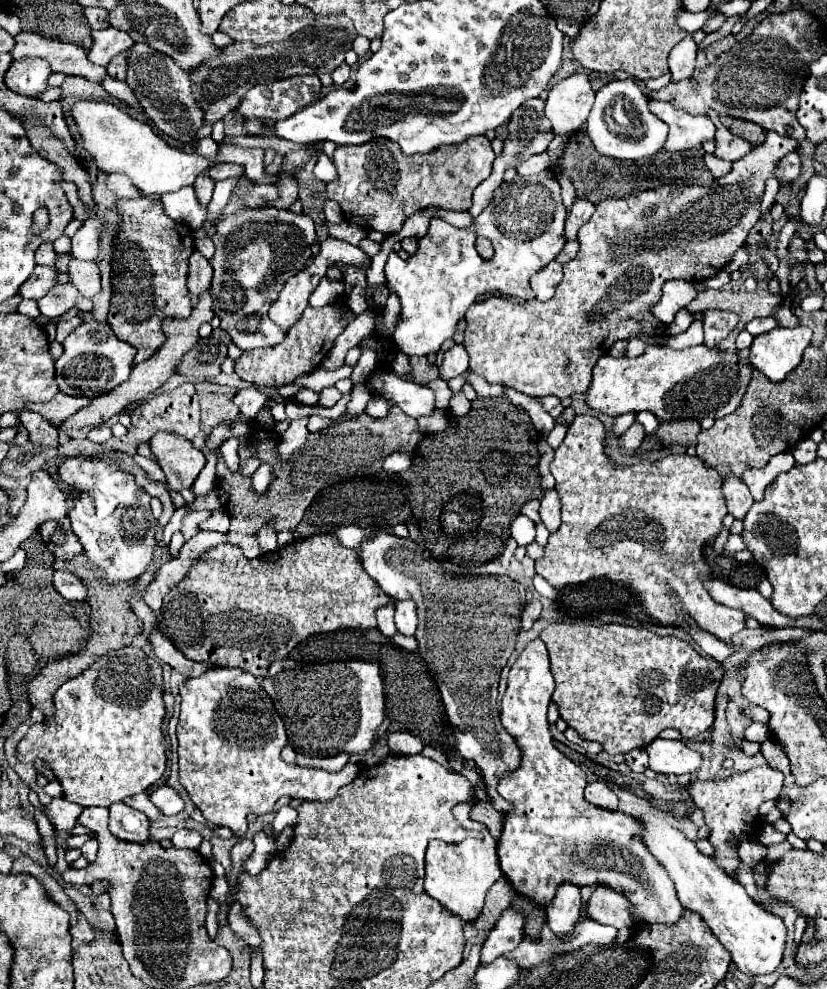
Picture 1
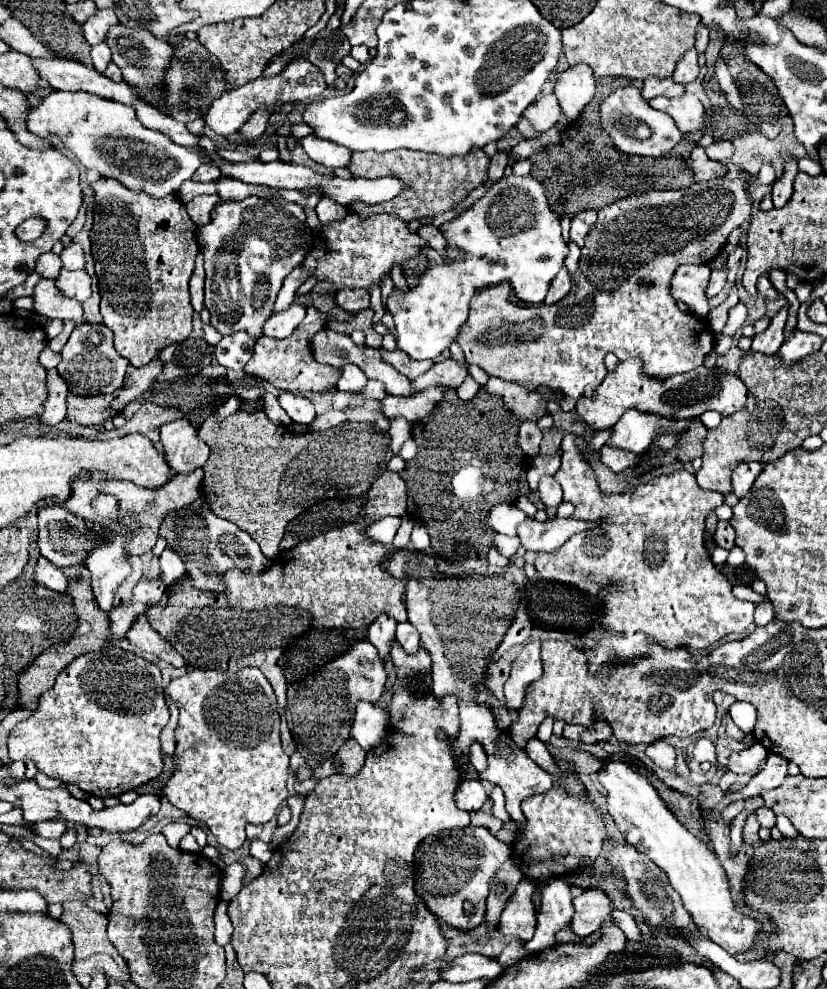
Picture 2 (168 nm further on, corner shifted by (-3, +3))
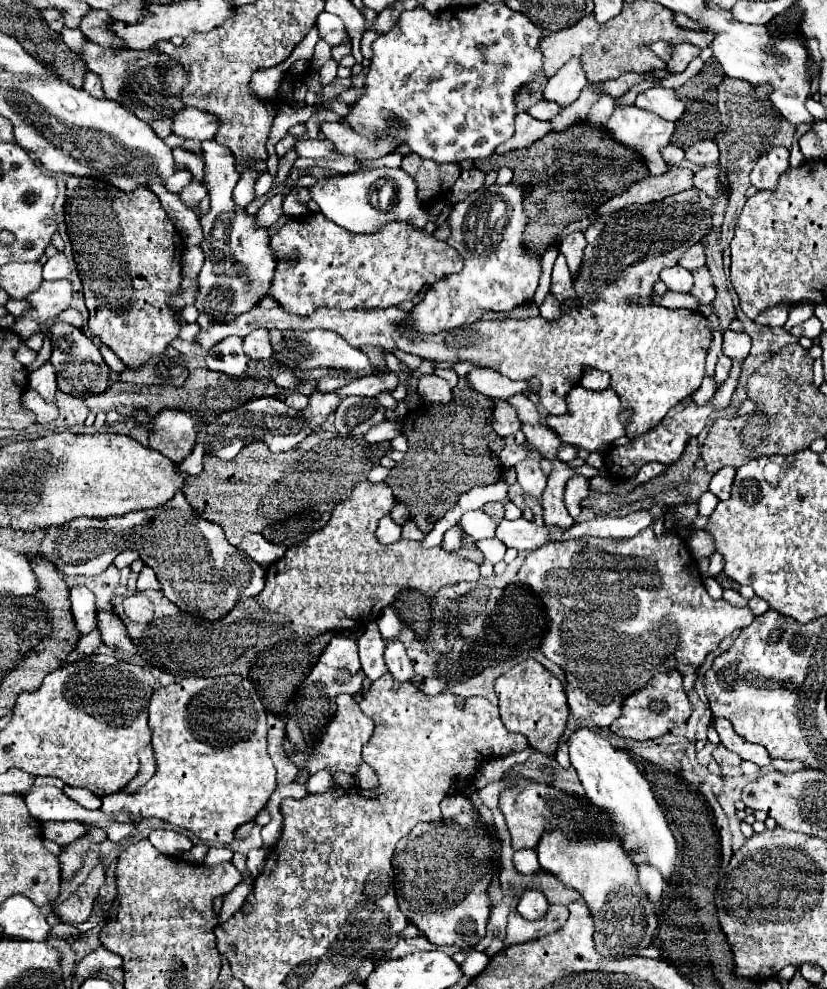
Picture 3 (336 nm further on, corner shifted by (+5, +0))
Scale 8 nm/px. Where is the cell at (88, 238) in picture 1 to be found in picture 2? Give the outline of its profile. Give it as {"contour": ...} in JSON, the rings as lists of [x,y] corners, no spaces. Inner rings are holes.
{"contour":[[[72,242],[68,248],[64,248],[60,258],[62,258],[62,266],[68,268],[68,270],[78,270],[78,268],[84,268],[84,264],[86,264],[84,250],[76,242]]]}

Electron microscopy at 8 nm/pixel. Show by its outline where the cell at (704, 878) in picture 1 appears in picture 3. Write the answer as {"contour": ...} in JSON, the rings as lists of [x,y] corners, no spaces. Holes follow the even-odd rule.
{"contour":[[[580,727],[568,739],[568,755],[572,767],[578,771],[578,779],[586,791],[586,797],[602,807],[608,817],[616,823],[618,837],[622,839],[622,847],[636,865],[648,863],[654,865],[666,879],[672,877],[674,867],[678,863],[676,857],[676,839],[668,827],[662,807],[658,805],[650,783],[640,775],[630,757],[614,749],[606,737],[588,727]]]}

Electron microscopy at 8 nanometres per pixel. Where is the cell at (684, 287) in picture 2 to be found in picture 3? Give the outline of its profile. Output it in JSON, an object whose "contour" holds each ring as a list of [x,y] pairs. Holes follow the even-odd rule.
{"contour":[[[680,265],[670,267],[670,269],[662,269],[660,271],[660,279],[666,283],[666,287],[670,291],[678,291],[678,293],[688,293],[692,289],[692,273]]]}

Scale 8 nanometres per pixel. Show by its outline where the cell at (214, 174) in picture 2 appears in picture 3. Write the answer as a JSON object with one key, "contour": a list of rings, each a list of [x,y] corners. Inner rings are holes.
{"contour":[[[178,169],[170,179],[166,179],[166,183],[164,183],[164,187],[168,189],[168,191],[172,191],[172,193],[180,193],[188,183],[192,181],[192,175],[190,175],[190,171],[184,171],[184,169]]]}

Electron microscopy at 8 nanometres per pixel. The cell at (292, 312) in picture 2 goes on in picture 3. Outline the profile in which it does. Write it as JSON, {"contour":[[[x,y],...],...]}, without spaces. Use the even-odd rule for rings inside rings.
{"contour":[[[268,329],[252,331],[252,333],[244,339],[244,353],[246,353],[252,361],[270,359],[270,357],[272,357],[272,345],[270,345],[270,337],[268,337]]]}

